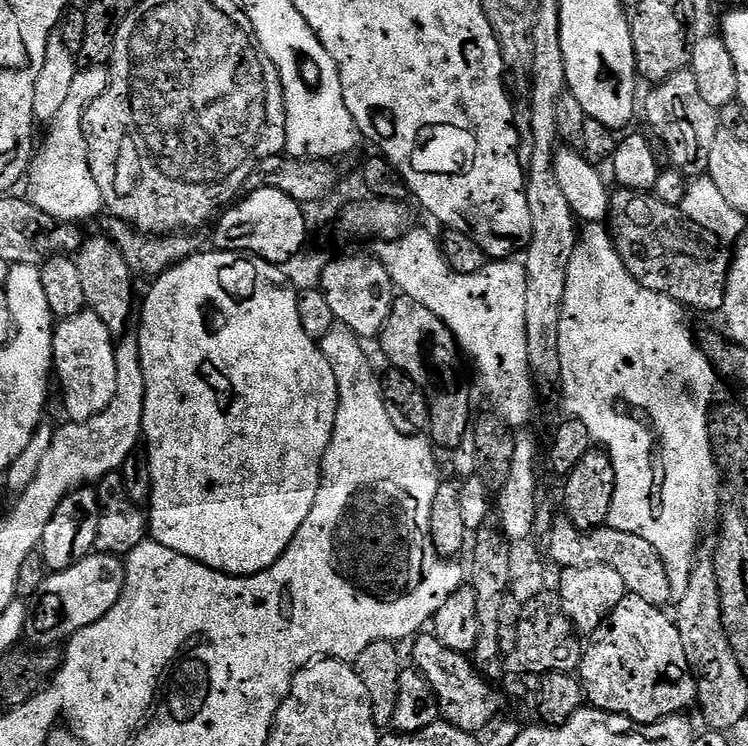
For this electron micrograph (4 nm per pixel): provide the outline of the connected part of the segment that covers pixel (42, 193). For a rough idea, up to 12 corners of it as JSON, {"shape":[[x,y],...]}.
{"shape":[[81,67],[33,155],[27,195],[54,220],[105,211],[84,146],[84,110],[107,67]]}

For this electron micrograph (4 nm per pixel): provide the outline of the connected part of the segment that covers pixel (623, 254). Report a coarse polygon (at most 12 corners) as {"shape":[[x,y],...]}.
{"shape":[[617,189],[608,229],[640,286],[723,309],[731,253],[677,205]]}

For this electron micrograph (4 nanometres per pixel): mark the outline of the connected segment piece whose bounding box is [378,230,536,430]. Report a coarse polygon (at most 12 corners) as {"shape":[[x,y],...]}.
{"shape":[[437,237],[381,243],[395,289],[442,318],[520,429],[536,398],[516,258],[450,270]]}

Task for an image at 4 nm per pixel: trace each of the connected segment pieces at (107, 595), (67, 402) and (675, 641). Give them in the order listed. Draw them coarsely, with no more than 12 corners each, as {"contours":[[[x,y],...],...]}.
{"contours":[[[93,554],[52,572],[24,640],[55,649],[120,601],[124,566]],[[85,310],[53,327],[52,366],[71,423],[110,406],[114,334]],[[629,594],[591,633],[591,707],[636,726],[697,707],[682,634]]]}

